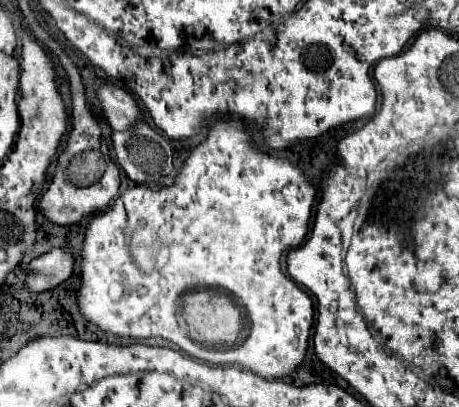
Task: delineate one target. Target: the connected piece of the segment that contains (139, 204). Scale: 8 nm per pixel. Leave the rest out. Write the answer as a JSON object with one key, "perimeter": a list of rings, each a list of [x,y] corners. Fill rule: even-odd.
{"perimeter":[[[219,120],[219,122],[213,122],[213,124],[211,124],[211,128],[209,128],[209,132],[207,132],[207,136],[205,136],[205,138],[203,138],[203,142],[201,142],[201,144],[199,144],[199,146],[195,146],[195,148],[193,148],[193,150],[191,150],[191,154],[193,154],[193,158],[195,158],[195,160],[193,160],[193,158],[191,158],[191,160],[183,160],[183,164],[181,164],[181,170],[179,170],[179,174],[177,174],[177,176],[175,176],[175,180],[173,180],[173,182],[175,182],[175,184],[173,184],[173,186],[159,186],[159,188],[155,188],[155,186],[145,186],[145,184],[143,184],[143,186],[135,186],[135,188],[130,188],[130,189],[128,189],[128,190],[127,190],[127,191],[125,191],[125,192],[124,192],[124,193],[123,193],[123,194],[122,194],[122,195],[121,195],[121,196],[120,196],[120,197],[119,197],[119,198],[117,198],[117,200],[115,200],[115,204],[113,204],[113,206],[109,206],[109,208],[107,208],[107,210],[105,210],[105,212],[101,212],[101,214],[95,214],[95,216],[93,216],[93,218],[91,218],[91,222],[89,222],[89,224],[87,224],[87,230],[85,230],[85,244],[83,244],[83,250],[81,250],[81,286],[79,286],[79,290],[77,290],[77,306],[79,306],[79,312],[81,312],[81,316],[83,316],[83,318],[85,318],[85,320],[87,320],[87,322],[91,322],[91,324],[95,324],[95,326],[97,326],[97,328],[99,328],[99,330],[103,330],[103,332],[109,332],[109,334],[113,334],[113,336],[119,336],[119,338],[137,338],[137,340],[143,340],[143,338],[153,338],[153,336],[161,336],[161,338],[165,338],[165,340],[171,340],[171,342],[175,342],[175,344],[179,344],[179,346],[181,346],[181,348],[183,348],[183,350],[185,350],[185,352],[183,352],[183,351],[182,351],[182,350],[180,350],[180,349],[179,349],[179,348],[178,348],[178,350],[177,350],[177,351],[180,351],[180,352],[181,352],[181,353],[183,353],[183,354],[187,354],[187,355],[189,355],[189,356],[191,356],[191,357],[192,357],[192,356],[195,356],[195,357],[193,357],[193,358],[195,358],[195,359],[196,359],[196,360],[197,360],[197,361],[198,361],[198,362],[200,362],[200,361],[203,361],[203,360],[207,360],[207,362],[205,362],[205,363],[207,363],[207,364],[211,364],[211,363],[208,363],[208,362],[213,362],[213,364],[211,364],[211,365],[214,365],[214,364],[215,364],[215,365],[222,365],[222,364],[225,364],[225,365],[233,365],[233,366],[236,366],[236,367],[240,367],[240,368],[242,368],[242,367],[241,367],[241,366],[243,366],[243,368],[242,368],[242,369],[245,369],[245,368],[247,368],[247,370],[251,370],[251,372],[255,372],[255,374],[259,374],[259,376],[263,376],[263,378],[281,378],[281,376],[291,376],[291,374],[293,374],[293,372],[295,372],[295,370],[297,370],[297,368],[299,368],[299,366],[301,366],[301,362],[303,362],[303,360],[305,360],[305,354],[307,354],[307,344],[309,344],[309,332],[311,332],[311,326],[313,326],[313,302],[311,302],[311,298],[309,298],[309,296],[307,296],[307,292],[305,292],[305,290],[301,290],[301,288],[299,288],[299,286],[297,286],[297,284],[295,284],[295,282],[293,282],[293,280],[291,280],[291,278],[289,278],[289,276],[287,276],[287,274],[285,274],[285,272],[283,272],[283,270],[281,270],[281,256],[283,256],[283,254],[285,254],[285,252],[289,252],[289,250],[293,250],[293,248],[299,248],[299,246],[301,246],[301,244],[303,244],[303,240],[305,240],[305,234],[307,234],[307,230],[309,230],[309,226],[307,226],[307,224],[309,224],[309,218],[311,218],[311,208],[313,208],[313,202],[315,202],[315,186],[313,186],[313,184],[311,184],[311,180],[309,180],[309,178],[307,178],[307,174],[305,174],[305,172],[303,172],[303,170],[301,170],[301,168],[299,168],[299,166],[297,166],[297,164],[291,164],[291,162],[289,162],[289,160],[285,160],[285,158],[277,158],[277,156],[271,156],[271,154],[267,154],[267,152],[261,152],[261,150],[259,150],[259,148],[257,148],[257,146],[255,146],[255,144],[253,144],[253,138],[251,138],[251,134],[249,134],[249,130],[247,130],[247,126],[245,126],[245,122],[241,122],[241,120],[227,120],[227,122],[225,122],[225,120]],[[197,290],[217,290],[217,292],[221,292],[221,294],[227,294],[227,296],[229,296],[229,298],[231,298],[231,300],[233,300],[233,302],[235,302],[235,306],[237,306],[237,308],[239,308],[239,314],[241,314],[241,322],[239,322],[239,336],[237,336],[237,342],[235,342],[235,344],[233,344],[233,346],[227,346],[227,344],[203,344],[203,342],[196,342],[196,343],[198,343],[198,344],[199,344],[199,345],[198,345],[198,346],[193,346],[193,342],[192,342],[192,340],[190,340],[190,339],[191,339],[191,338],[189,338],[189,332],[187,332],[187,328],[185,328],[185,318],[183,318],[183,316],[181,316],[181,300],[183,300],[183,296],[185,296],[185,294],[189,294],[189,292],[197,292]]]}

